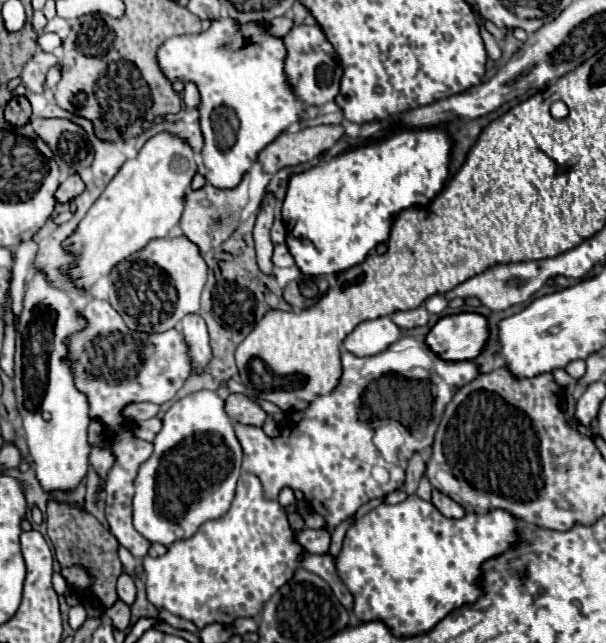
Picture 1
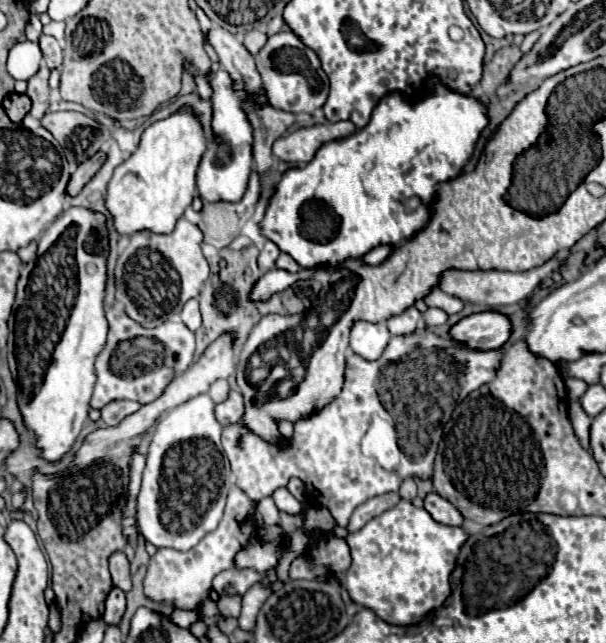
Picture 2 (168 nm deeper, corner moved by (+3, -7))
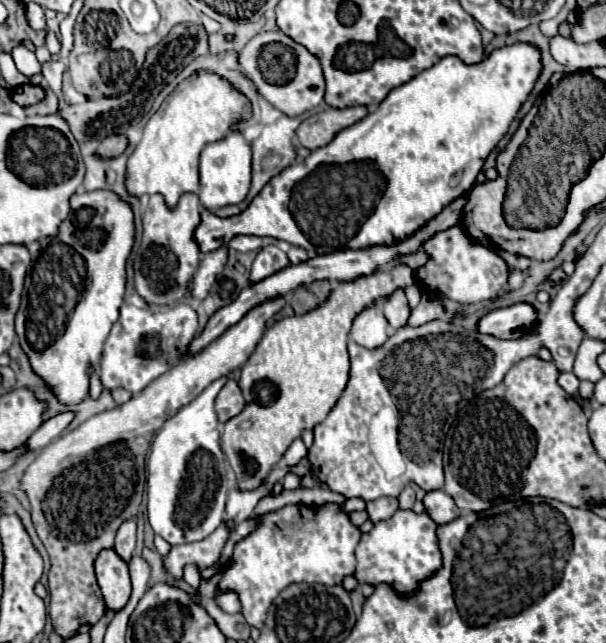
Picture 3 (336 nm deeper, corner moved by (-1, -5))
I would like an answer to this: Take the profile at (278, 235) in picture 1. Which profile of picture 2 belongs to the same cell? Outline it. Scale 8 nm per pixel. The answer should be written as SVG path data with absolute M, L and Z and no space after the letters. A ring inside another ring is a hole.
M267 240L265 246L263 246L263 250L261 250L261 254L259 254L259 258L257 258L259 270L261 272L267 272L267 270L275 268L275 262L277 262L277 256L279 254L281 254L281 250L277 248L277 244L273 244L271 240Z

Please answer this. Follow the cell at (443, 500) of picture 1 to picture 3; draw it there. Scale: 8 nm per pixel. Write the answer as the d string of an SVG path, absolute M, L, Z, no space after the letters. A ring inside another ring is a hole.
M433 490L427 492L423 498L425 504L425 512L437 522L437 524L449 524L455 518L461 516L457 504L453 502L453 498L449 494L445 494L443 490Z

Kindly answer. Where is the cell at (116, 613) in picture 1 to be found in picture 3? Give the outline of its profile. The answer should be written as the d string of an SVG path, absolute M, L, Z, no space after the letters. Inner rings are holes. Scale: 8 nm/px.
M101 550L95 560L95 574L109 610L119 612L131 596L131 582L127 564L117 558L115 550Z

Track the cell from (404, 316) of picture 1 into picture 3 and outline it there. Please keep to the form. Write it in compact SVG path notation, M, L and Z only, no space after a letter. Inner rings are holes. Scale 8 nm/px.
M395 290L387 300L383 300L383 312L385 312L385 318L389 320L393 330L403 328L411 316L411 308L405 298L405 292Z

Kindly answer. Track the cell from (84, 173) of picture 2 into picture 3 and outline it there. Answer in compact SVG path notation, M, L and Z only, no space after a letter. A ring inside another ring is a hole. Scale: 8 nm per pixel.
M109 136L99 144L99 148L95 150L95 156L103 158L103 160L111 160L111 158L123 154L125 148L127 148L127 138L125 136Z

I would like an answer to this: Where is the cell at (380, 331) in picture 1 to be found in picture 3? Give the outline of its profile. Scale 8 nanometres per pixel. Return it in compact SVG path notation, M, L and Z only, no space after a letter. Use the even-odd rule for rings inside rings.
M379 304L365 308L355 320L351 328L351 338L369 350L381 348L389 338L389 322Z

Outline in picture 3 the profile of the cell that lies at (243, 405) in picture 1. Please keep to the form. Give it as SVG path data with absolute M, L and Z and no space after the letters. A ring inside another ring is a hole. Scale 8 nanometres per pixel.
M227 380L227 384L221 388L221 392L215 398L215 410L219 416L219 422L225 424L233 416L241 414L245 408L245 398L237 386L235 380Z

